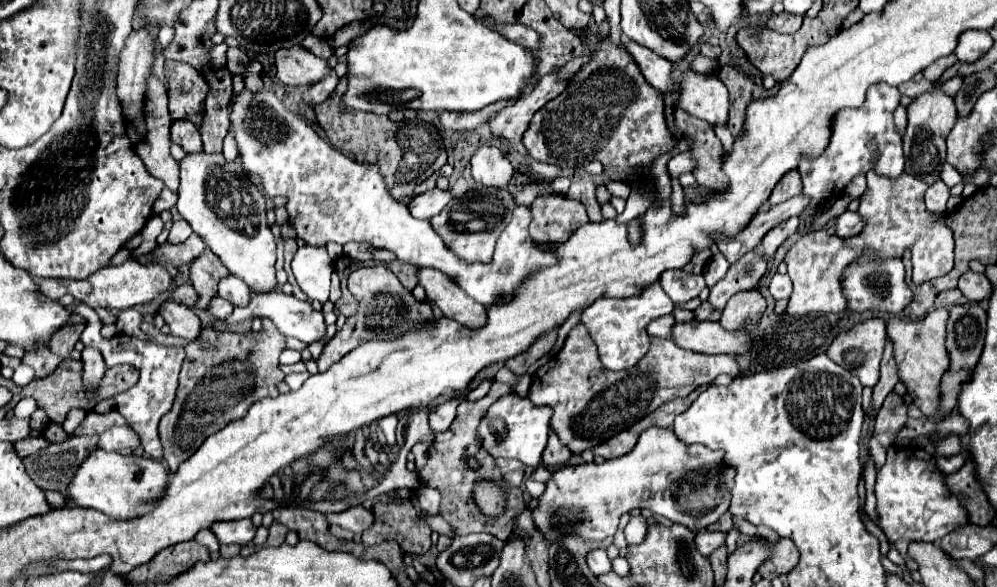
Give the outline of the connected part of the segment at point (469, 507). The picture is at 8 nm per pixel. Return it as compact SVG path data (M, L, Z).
M492 385L490 393L480 399L480 401L468 401L464 399L458 407L456 419L452 421L452 431L454 437L452 441L444 443L440 449L430 449L430 457L424 469L418 471L420 479L424 485L428 487L436 487L442 495L442 503L440 503L440 515L454 527L454 535L468 535L468 533L492 533L498 539L506 541L512 533L514 527L514 517L524 509L524 499L522 499L522 491L518 487L508 487L504 485L504 493L506 493L506 511L498 517L488 517L480 511L478 503L474 503L474 487L478 481L498 481L502 479L498 467L494 465L494 459L480 447L478 443L478 427L480 427L480 419L486 415L488 407L492 403L496 403L496 399L514 393L512 385Z

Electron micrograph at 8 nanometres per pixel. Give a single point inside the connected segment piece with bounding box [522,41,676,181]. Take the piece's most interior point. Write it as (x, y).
(608, 113)

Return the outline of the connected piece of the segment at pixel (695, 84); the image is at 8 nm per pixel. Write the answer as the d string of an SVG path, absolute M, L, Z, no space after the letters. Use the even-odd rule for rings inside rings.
M686 71L682 73L676 107L710 125L724 125L728 119L728 89L714 75Z

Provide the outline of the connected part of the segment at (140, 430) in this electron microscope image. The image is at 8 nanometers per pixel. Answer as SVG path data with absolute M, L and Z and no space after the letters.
M100 319L86 321L86 329L80 335L80 341L84 347L94 347L102 353L106 367L114 365L132 365L140 371L140 379L134 387L128 391L122 391L122 395L114 395L112 399L116 401L116 409L120 415L126 419L126 423L140 435L140 443L144 447L144 453L152 459L162 459L162 443L158 443L158 423L162 415L168 413L168 409L174 403L176 387L178 387L178 373L184 363L184 349L170 349L170 347L160 347L156 343L148 343L136 337L130 337L126 333L116 333L110 339L104 339L100 335Z

